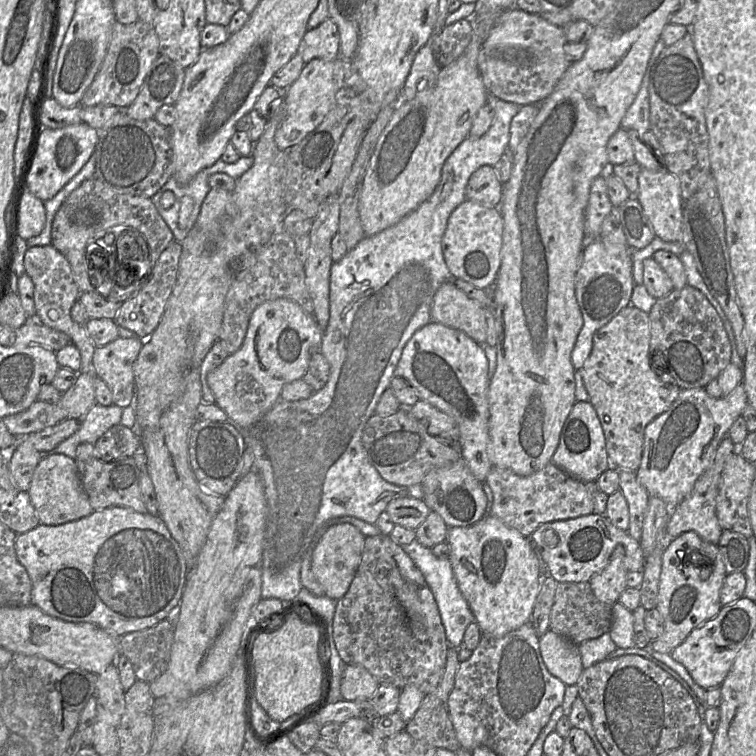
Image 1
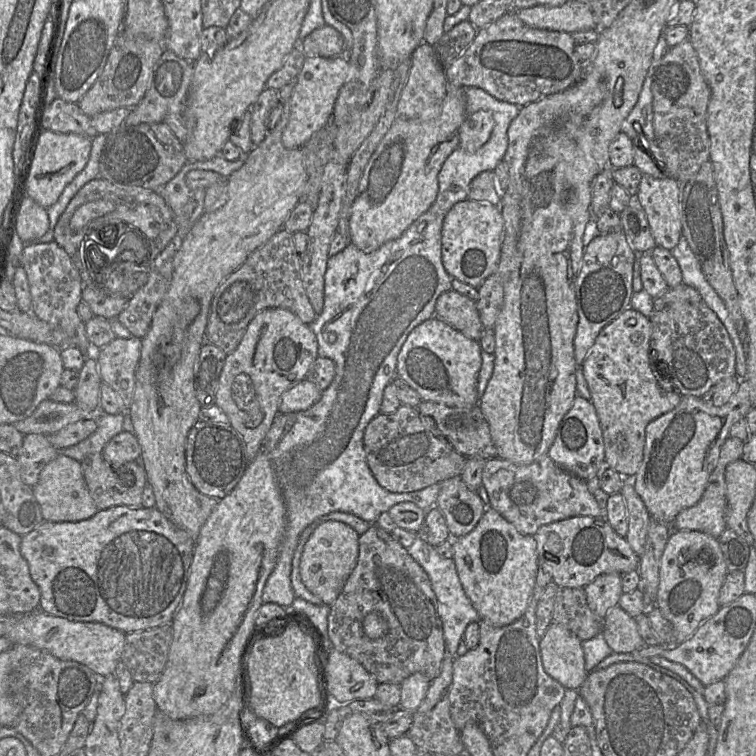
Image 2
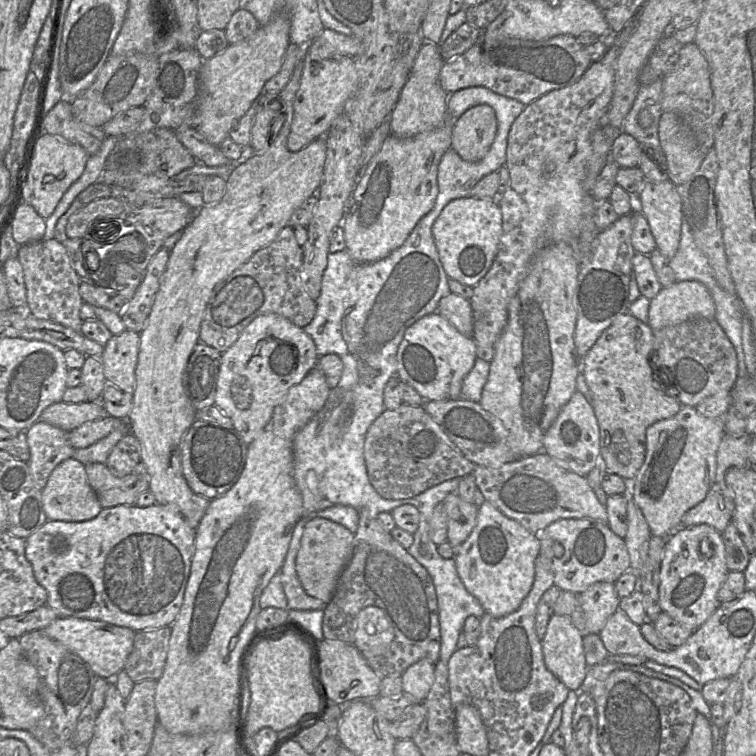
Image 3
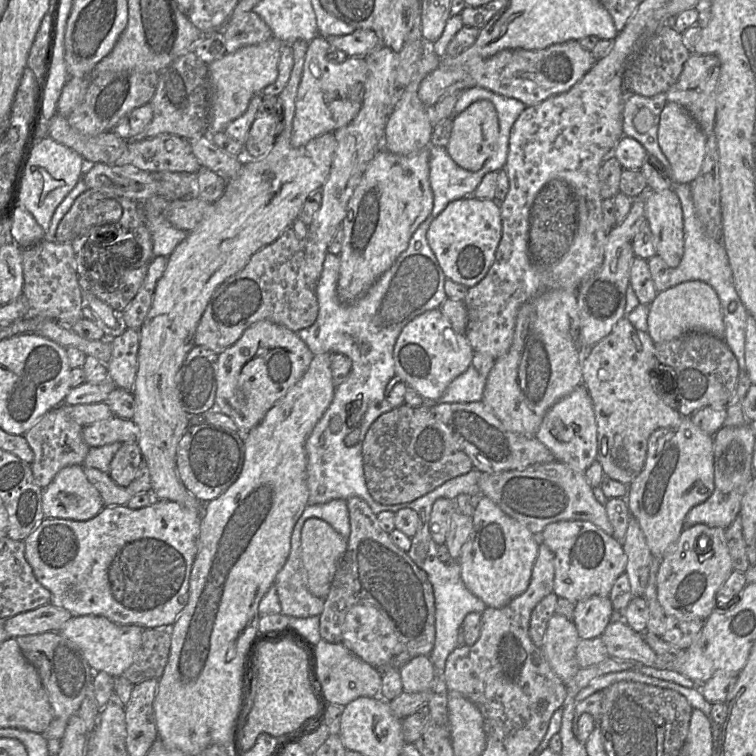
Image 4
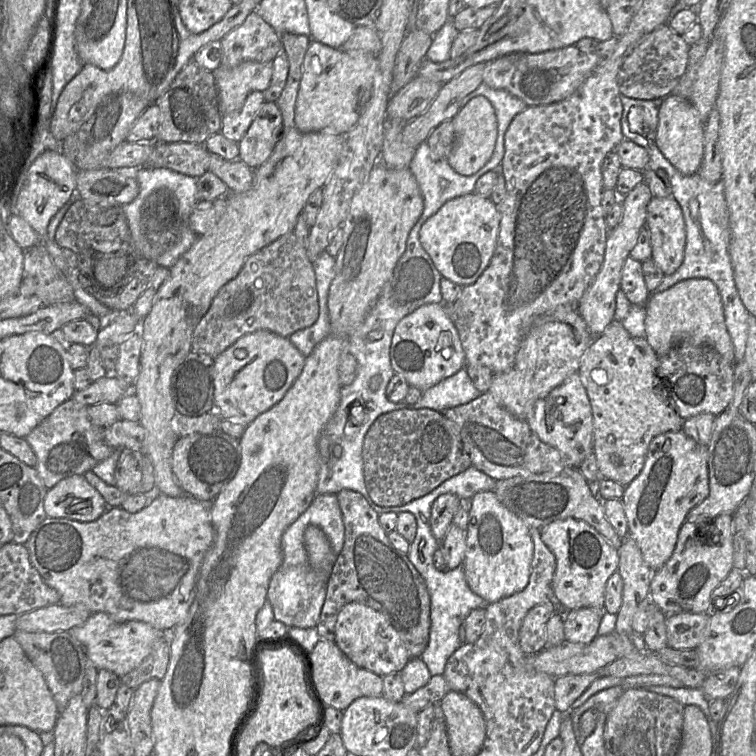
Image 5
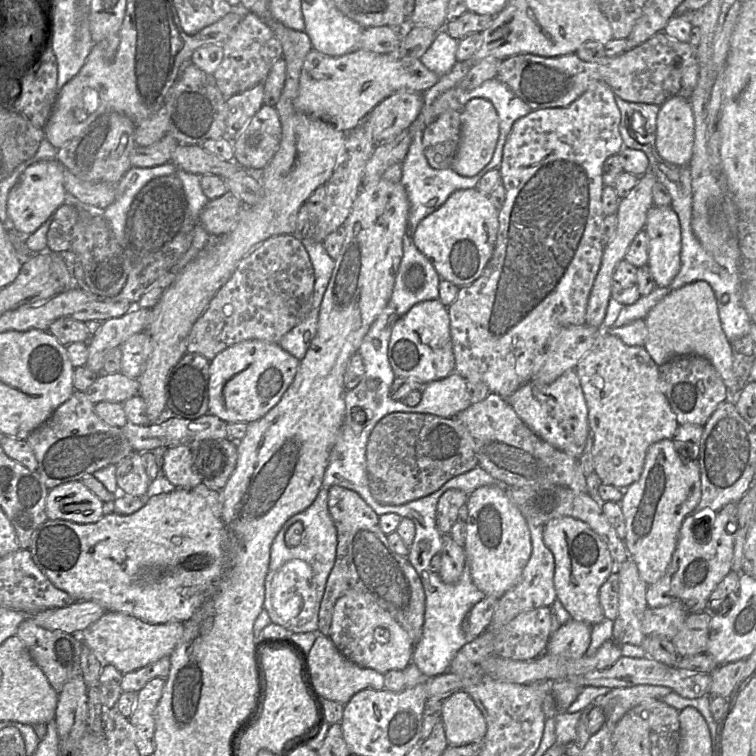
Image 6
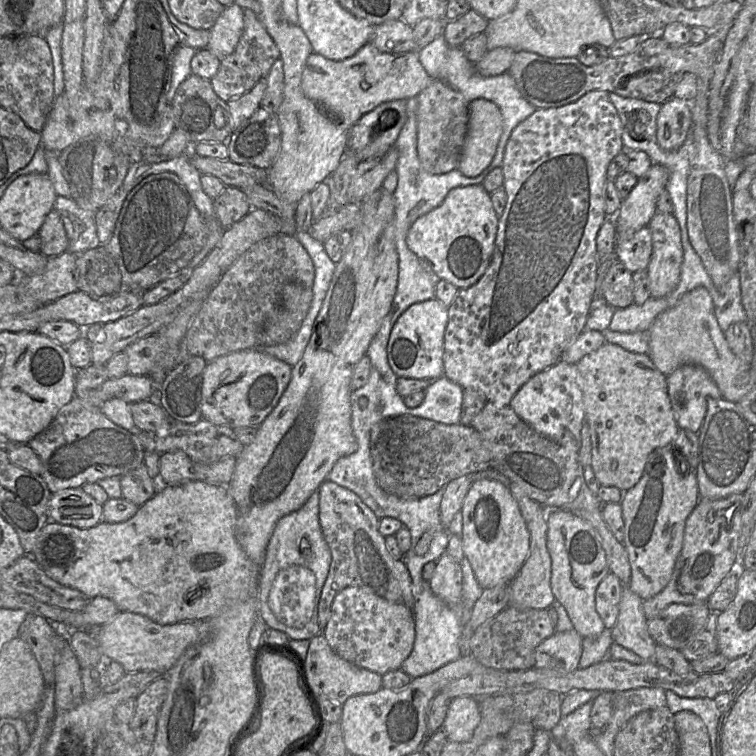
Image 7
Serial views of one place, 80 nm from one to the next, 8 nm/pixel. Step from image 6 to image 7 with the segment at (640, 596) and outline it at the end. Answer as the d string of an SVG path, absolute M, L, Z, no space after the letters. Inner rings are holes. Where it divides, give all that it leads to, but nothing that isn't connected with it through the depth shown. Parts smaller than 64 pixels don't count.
M627 585L623 587L618 618L611 631L615 643L631 650L644 661L655 660L657 643L648 632L647 619L643 613L643 599Z

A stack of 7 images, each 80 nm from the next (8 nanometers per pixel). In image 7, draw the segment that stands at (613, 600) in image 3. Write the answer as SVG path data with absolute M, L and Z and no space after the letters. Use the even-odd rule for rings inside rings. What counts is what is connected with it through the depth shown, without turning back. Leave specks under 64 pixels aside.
M571 629L565 632L554 632L549 638L542 641L535 649L556 663L564 671L571 672L579 668L582 653L582 637Z

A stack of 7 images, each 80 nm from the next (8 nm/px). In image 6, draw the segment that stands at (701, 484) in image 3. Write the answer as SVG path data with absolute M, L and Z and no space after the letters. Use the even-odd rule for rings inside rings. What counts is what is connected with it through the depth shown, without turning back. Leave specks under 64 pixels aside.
M663 439L649 446L639 479L627 487L619 502L625 519L626 550L647 585L657 582L666 573L682 522L693 513L701 494L699 461L691 459L686 446L677 444L674 439Z

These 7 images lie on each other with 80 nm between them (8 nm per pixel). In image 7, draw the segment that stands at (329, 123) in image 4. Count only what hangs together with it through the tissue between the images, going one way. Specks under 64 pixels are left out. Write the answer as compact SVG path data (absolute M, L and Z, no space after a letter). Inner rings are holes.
M368 41L356 54L339 61L312 52L304 66L301 87L304 95L316 104L321 115L337 126L351 129L362 116L380 104L417 96L431 80L416 51L383 53Z

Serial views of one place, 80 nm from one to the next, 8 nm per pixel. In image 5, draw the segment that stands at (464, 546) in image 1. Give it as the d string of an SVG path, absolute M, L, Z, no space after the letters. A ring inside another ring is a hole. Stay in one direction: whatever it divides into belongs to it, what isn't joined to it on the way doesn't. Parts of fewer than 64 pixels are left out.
M482 491L471 498L464 559L469 588L491 604L522 591L529 583L534 543L530 528L507 509L493 491Z

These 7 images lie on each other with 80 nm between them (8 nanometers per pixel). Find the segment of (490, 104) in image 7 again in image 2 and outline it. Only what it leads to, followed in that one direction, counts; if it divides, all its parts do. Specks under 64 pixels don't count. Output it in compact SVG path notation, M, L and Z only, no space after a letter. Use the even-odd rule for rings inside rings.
M480 109L468 114L459 128L459 147L467 153L475 153L489 140L493 127L491 111Z

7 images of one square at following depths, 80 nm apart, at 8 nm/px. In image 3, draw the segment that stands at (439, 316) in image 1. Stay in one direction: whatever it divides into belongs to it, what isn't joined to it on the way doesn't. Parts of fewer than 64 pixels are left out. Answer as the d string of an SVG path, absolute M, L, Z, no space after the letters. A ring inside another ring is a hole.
M450 292L439 301L437 312L445 317L461 334L472 337L473 313L470 300Z

